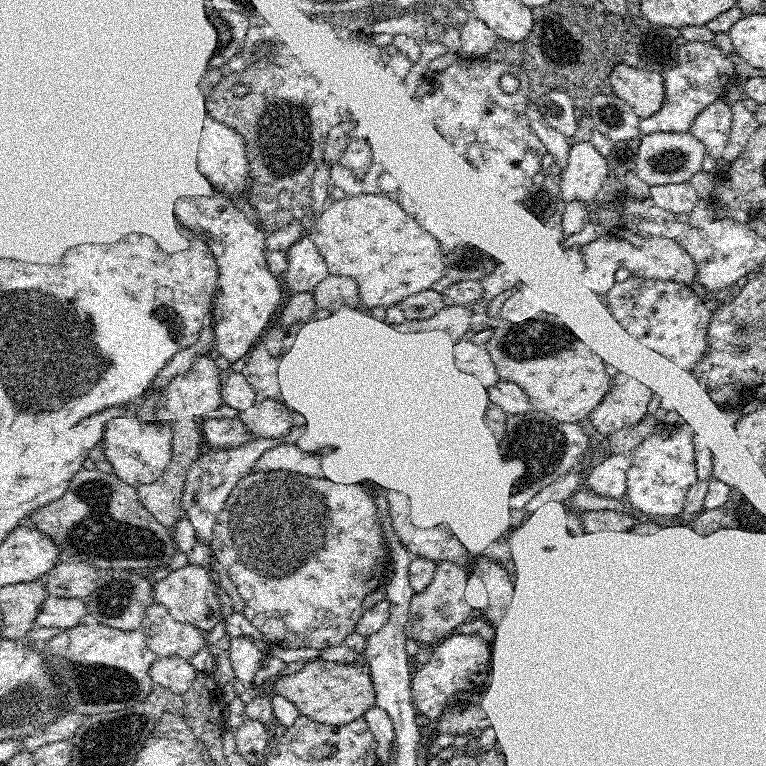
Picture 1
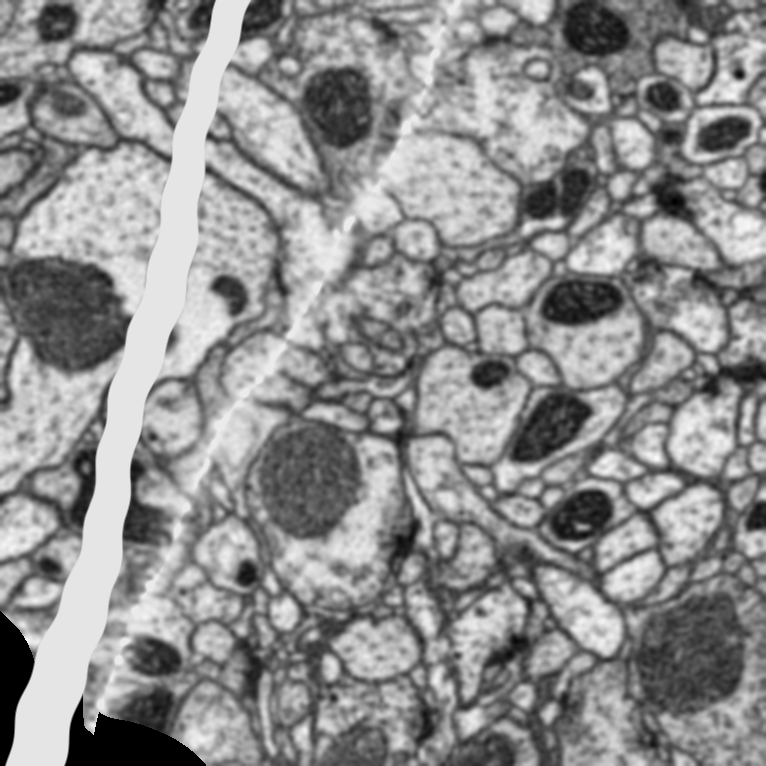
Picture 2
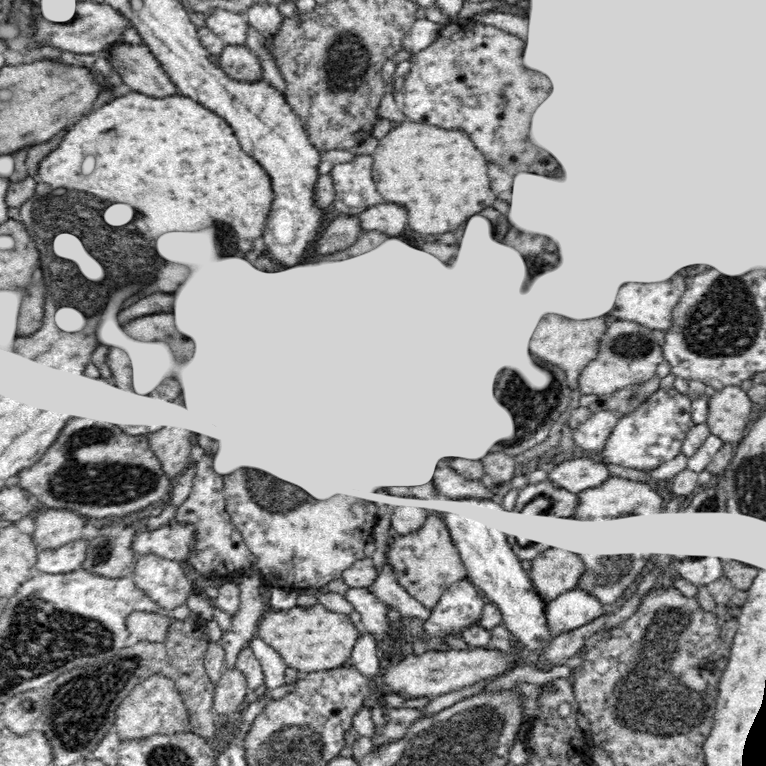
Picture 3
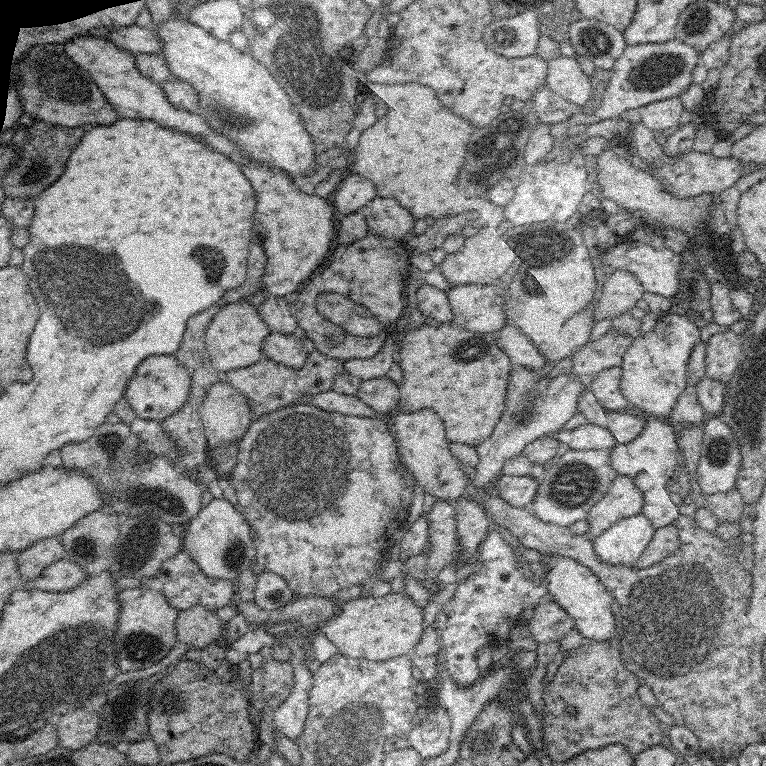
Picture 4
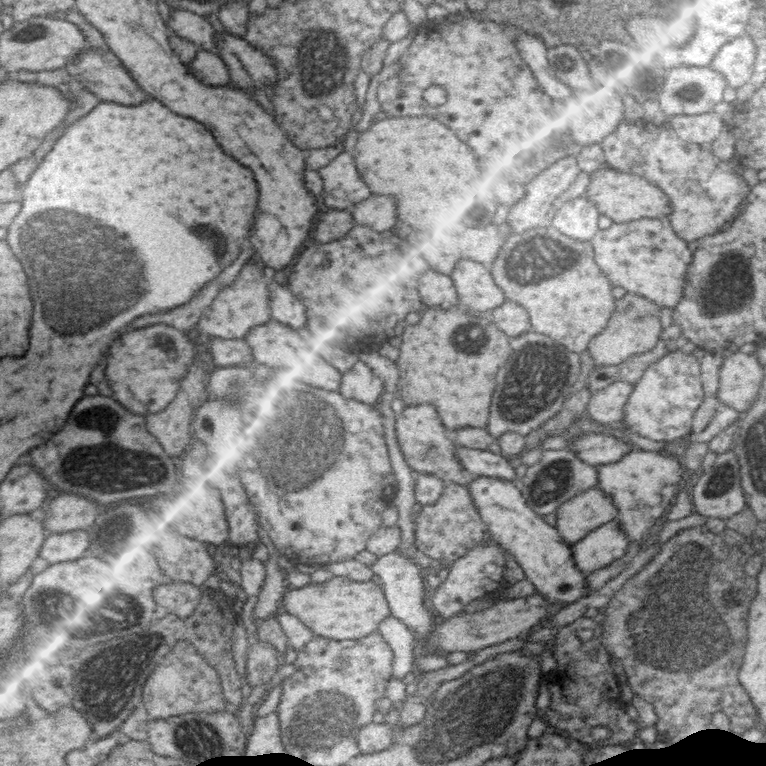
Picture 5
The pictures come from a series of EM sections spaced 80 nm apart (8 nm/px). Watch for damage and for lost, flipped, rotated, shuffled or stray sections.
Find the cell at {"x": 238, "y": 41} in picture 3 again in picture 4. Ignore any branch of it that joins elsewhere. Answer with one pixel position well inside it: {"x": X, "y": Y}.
{"x": 136, "y": 40}

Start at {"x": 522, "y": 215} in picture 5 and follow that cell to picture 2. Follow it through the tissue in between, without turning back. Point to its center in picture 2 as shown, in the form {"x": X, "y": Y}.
{"x": 593, "y": 214}

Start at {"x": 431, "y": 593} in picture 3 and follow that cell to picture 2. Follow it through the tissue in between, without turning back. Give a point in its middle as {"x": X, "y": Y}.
{"x": 475, "y": 561}

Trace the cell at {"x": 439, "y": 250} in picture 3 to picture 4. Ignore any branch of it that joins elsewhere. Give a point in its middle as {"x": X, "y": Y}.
{"x": 486, "y": 255}

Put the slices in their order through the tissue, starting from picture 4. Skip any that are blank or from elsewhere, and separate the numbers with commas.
4, 2, 1, 5, 3

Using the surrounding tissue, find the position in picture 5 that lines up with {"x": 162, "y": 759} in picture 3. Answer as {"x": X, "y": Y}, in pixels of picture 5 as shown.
{"x": 194, "y": 735}

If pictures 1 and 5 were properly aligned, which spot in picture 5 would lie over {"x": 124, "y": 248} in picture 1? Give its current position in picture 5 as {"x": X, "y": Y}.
{"x": 161, "y": 165}

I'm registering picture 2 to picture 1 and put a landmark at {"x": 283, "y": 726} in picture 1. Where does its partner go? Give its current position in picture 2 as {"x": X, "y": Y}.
{"x": 324, "y": 691}

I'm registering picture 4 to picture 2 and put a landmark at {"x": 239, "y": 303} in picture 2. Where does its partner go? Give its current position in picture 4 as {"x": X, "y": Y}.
{"x": 220, "y": 272}

